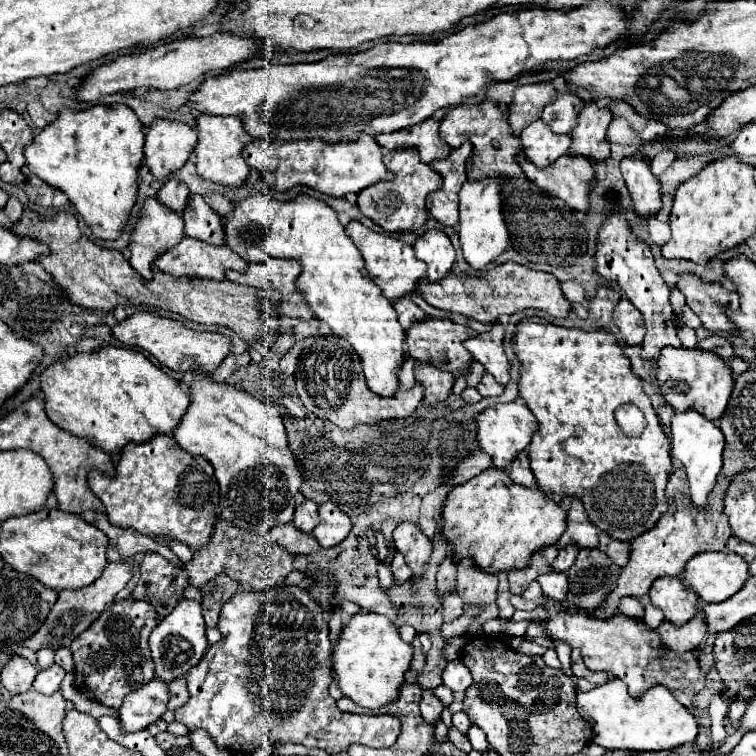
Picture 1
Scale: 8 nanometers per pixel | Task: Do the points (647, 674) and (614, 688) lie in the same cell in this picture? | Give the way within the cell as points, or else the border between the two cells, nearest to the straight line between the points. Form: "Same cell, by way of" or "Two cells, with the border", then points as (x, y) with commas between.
Two cells, with the border (611, 676), (623, 680), (627, 684), (628, 692), (635, 699), (638, 699), (646, 690), (649, 690), (656, 684), (663, 684), (670, 691)

